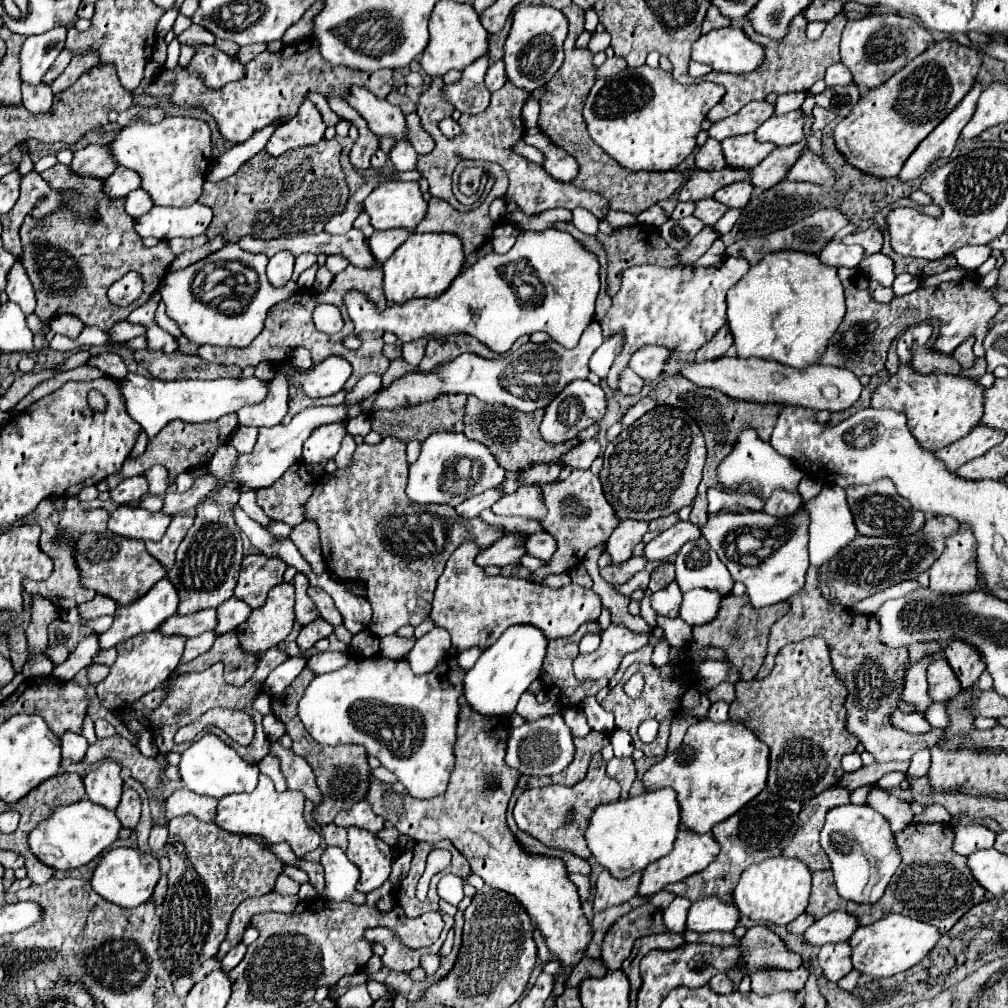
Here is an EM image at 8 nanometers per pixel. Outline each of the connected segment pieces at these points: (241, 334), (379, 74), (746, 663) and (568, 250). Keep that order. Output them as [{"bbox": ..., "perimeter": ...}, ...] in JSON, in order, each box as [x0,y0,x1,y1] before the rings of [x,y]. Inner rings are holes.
[{"bbox":[160,244,298,348],"perimeter":[[[228,244],[224,248],[218,250],[206,256],[206,258],[188,266],[188,268],[182,268],[182,270],[174,270],[174,272],[168,272],[166,278],[162,280],[162,286],[160,286],[160,294],[162,294],[162,302],[166,304],[166,314],[178,322],[182,334],[194,342],[194,344],[212,344],[212,346],[238,346],[238,348],[244,348],[248,346],[262,330],[264,326],[264,316],[266,312],[282,302],[282,300],[288,300],[292,294],[298,292],[298,286],[292,282],[288,284],[286,288],[274,288],[268,278],[266,278],[266,264],[268,264],[268,256],[264,254],[250,254],[250,252],[244,252],[238,244]],[[238,261],[242,262],[244,266],[252,266],[256,272],[258,272],[258,290],[254,294],[254,300],[240,312],[240,314],[224,314],[224,312],[218,312],[214,306],[208,306],[204,302],[200,302],[194,294],[192,294],[192,280],[194,276],[205,266],[208,262],[227,262]]]},{"bbox":[172,40,394,144],"perimeter":[[[302,40],[294,44],[286,44],[280,52],[262,52],[254,60],[244,66],[244,78],[226,84],[224,88],[210,92],[204,88],[202,80],[196,74],[188,74],[182,70],[176,78],[176,86],[172,92],[172,102],[178,106],[202,106],[206,108],[218,122],[218,130],[222,138],[232,140],[236,144],[246,142],[264,126],[276,120],[292,120],[300,108],[300,104],[308,98],[310,92],[320,92],[324,98],[342,98],[350,96],[352,86],[360,86],[370,90],[376,98],[386,100],[392,92],[394,84],[394,70],[382,68],[372,74],[356,72],[348,68],[332,68],[326,60],[320,58],[316,48],[316,40]]]},{"bbox":[688,594,790,680],"perimeter":[[[728,594],[724,598],[724,604],[720,606],[720,612],[716,616],[716,620],[712,620],[712,624],[704,624],[700,628],[694,628],[694,638],[688,644],[692,650],[702,648],[702,646],[720,646],[724,648],[728,660],[740,670],[740,678],[744,680],[752,680],[756,678],[756,672],[762,666],[762,660],[766,656],[766,646],[768,646],[768,636],[770,636],[770,628],[776,620],[780,620],[786,612],[790,610],[788,602],[780,602],[768,608],[762,608],[760,612],[756,612],[750,602],[748,596],[734,596]]]},{"bbox":[344,230,600,354],"perimeter":[[[544,230],[544,232],[520,232],[516,244],[510,248],[508,254],[490,252],[482,260],[474,262],[468,272],[462,272],[450,288],[438,298],[412,298],[404,304],[386,304],[388,308],[380,310],[368,294],[360,290],[350,290],[344,296],[344,306],[350,314],[350,320],[356,326],[356,334],[360,332],[392,332],[398,336],[400,342],[412,342],[422,336],[448,336],[456,332],[466,332],[476,336],[480,342],[490,346],[494,352],[504,354],[510,346],[524,334],[532,332],[546,332],[552,340],[566,348],[574,348],[588,328],[594,322],[594,308],[596,298],[600,292],[600,262],[598,256],[588,250],[582,242],[572,238],[568,232],[560,230]]]}]

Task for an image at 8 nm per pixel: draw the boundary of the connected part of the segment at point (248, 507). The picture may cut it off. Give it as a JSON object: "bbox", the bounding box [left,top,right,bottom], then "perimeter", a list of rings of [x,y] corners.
{"bbox":[238,490,272,526],"perimeter":[[[244,490],[242,494],[240,494],[240,500],[238,500],[238,506],[252,518],[252,520],[256,520],[258,524],[262,524],[262,526],[268,526],[272,520],[262,512],[262,508],[256,504],[256,490]]]}

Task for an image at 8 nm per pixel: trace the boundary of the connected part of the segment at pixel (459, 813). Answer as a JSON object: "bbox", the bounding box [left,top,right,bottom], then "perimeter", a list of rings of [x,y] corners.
{"bbox":[366,698,592,996],"perimeter":[[[460,698],[460,728],[456,740],[456,768],[450,776],[450,784],[444,794],[418,800],[396,782],[380,782],[370,774],[370,788],[366,802],[376,814],[392,822],[398,832],[414,838],[416,842],[436,844],[448,838],[470,862],[474,874],[478,874],[488,886],[504,890],[520,900],[530,914],[534,926],[542,932],[548,950],[564,962],[566,970],[558,974],[554,984],[554,996],[564,990],[564,980],[570,968],[580,962],[590,942],[592,928],[580,908],[576,886],[568,880],[568,870],[560,858],[530,854],[516,840],[506,824],[506,804],[520,780],[520,772],[504,762],[508,742],[508,716],[484,716]]]}

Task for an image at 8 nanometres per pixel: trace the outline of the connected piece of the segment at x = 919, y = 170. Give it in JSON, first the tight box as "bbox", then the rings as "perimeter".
{"bbox":[900,82,984,180],"perimeter":[[[976,82],[972,86],[972,90],[960,100],[960,106],[956,106],[932,132],[928,138],[924,138],[916,152],[912,152],[912,156],[906,160],[904,168],[900,170],[900,180],[914,180],[918,176],[922,176],[926,172],[926,168],[940,160],[950,156],[950,152],[956,146],[956,140],[960,136],[960,130],[968,124],[968,120],[972,118],[974,110],[976,110],[976,100],[980,98],[980,94],[984,92],[984,84]]]}

